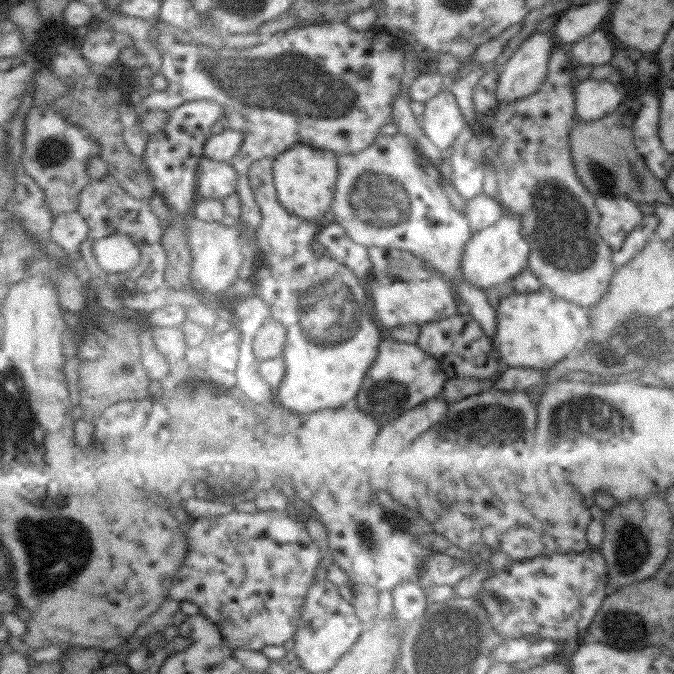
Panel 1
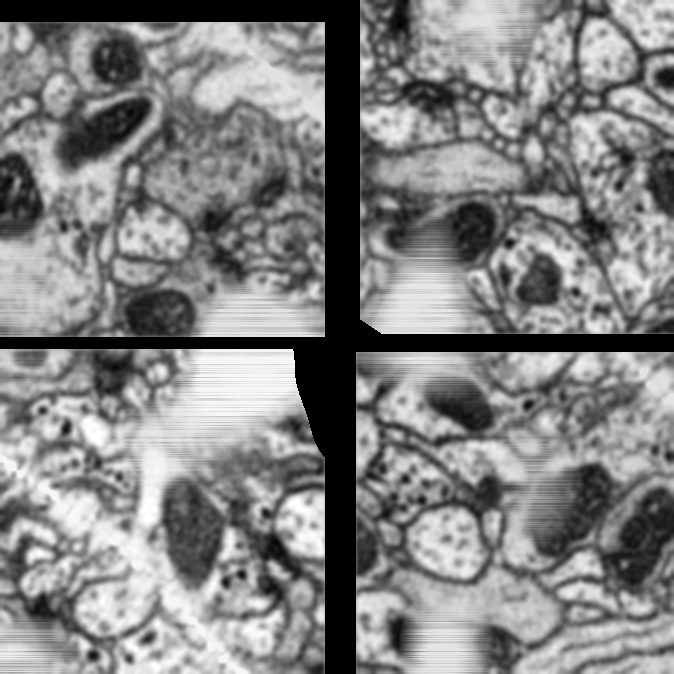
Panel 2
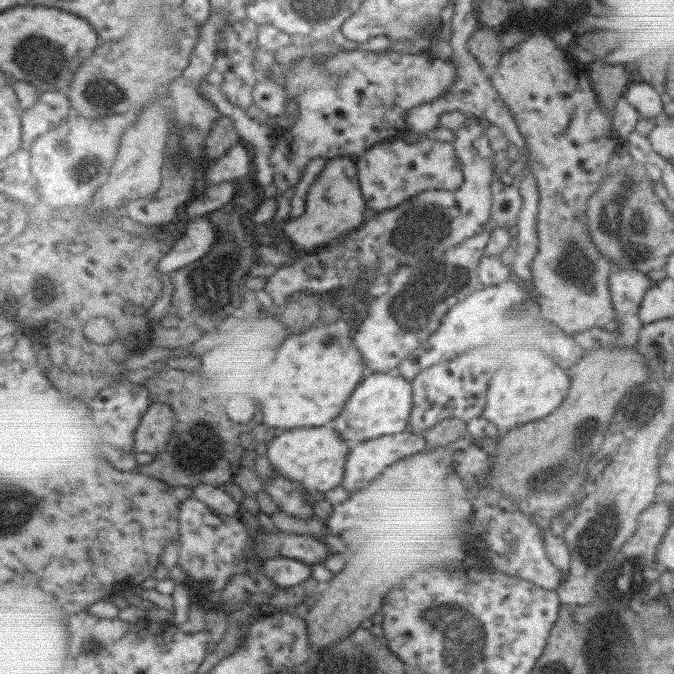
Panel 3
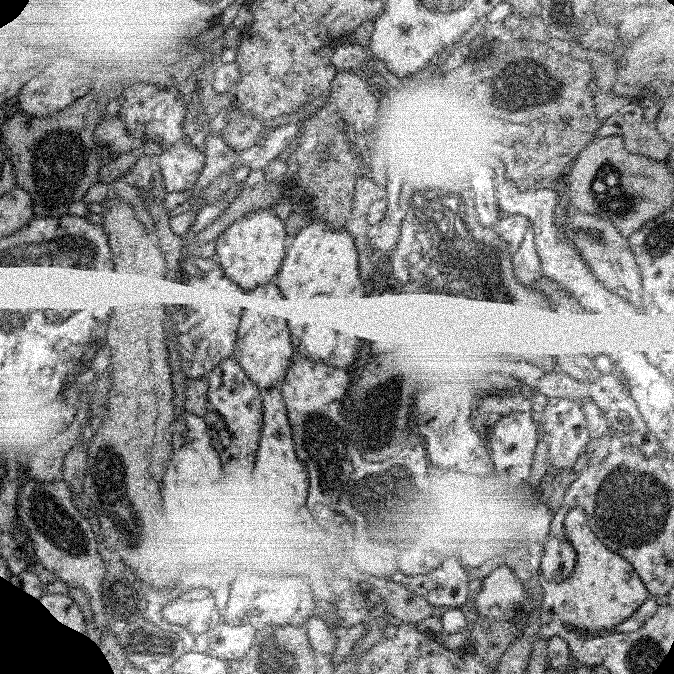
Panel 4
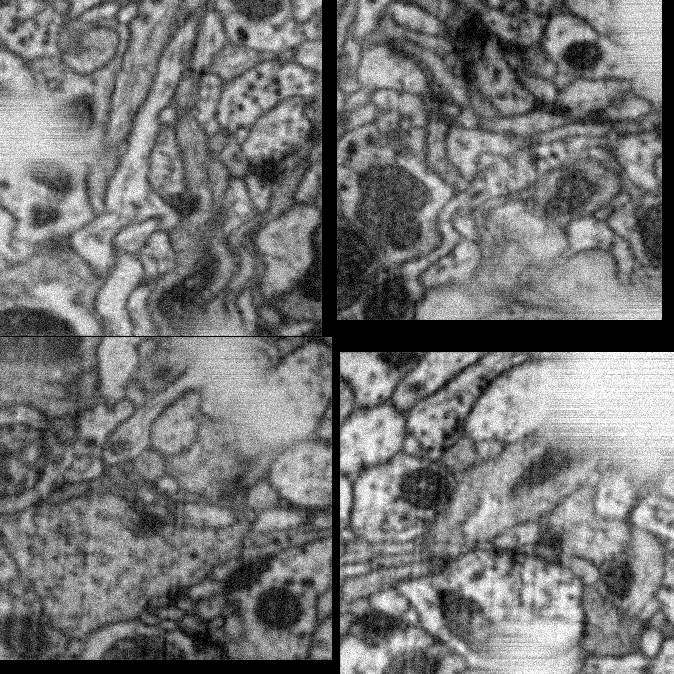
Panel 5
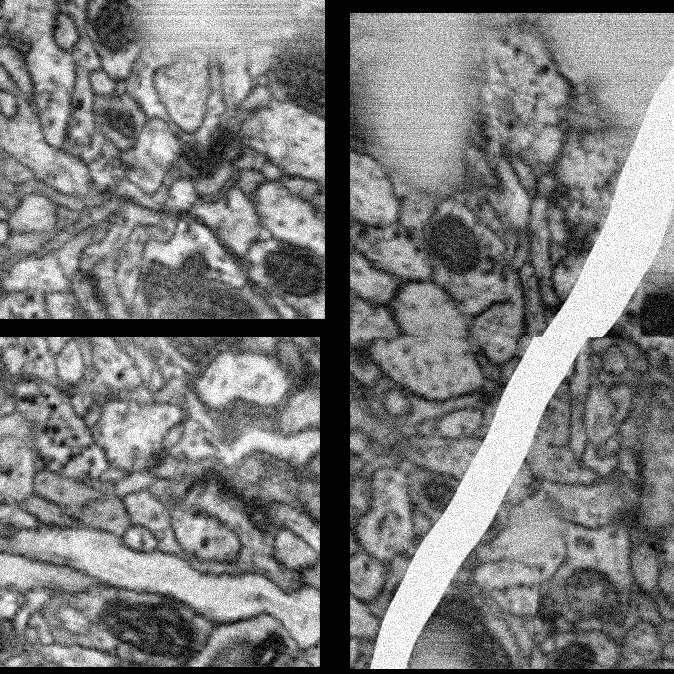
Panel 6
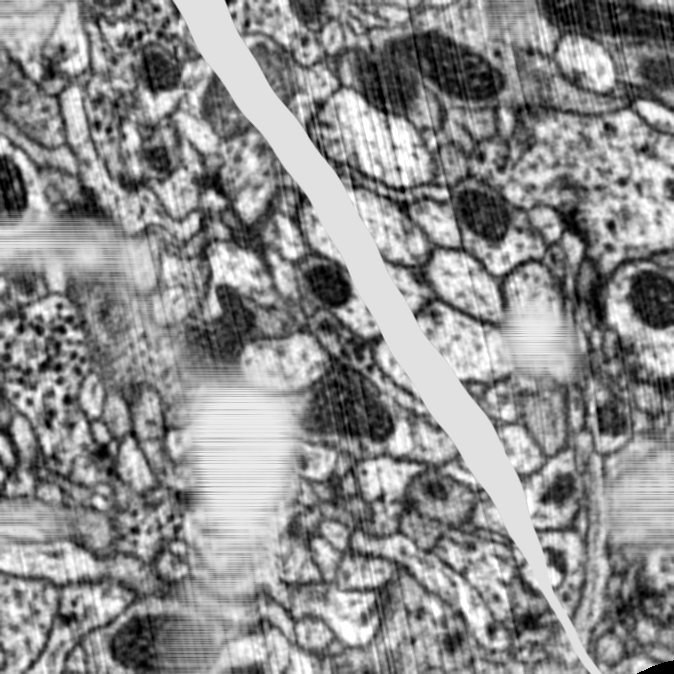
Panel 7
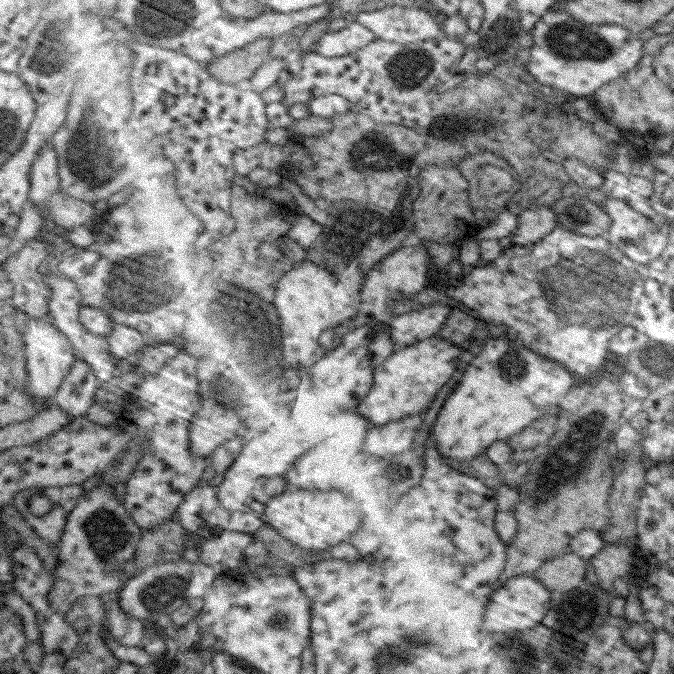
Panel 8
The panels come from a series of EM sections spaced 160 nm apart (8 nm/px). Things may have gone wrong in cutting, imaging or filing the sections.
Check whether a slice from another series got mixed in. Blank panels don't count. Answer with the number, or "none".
none

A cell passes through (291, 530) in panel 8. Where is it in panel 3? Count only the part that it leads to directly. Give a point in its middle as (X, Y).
(316, 458)

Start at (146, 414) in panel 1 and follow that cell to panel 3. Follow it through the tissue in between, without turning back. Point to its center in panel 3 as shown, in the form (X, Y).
(118, 410)

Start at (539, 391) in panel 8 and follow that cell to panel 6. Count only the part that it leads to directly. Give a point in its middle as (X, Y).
(297, 138)

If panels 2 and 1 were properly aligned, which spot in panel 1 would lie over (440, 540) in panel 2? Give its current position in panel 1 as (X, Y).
(526, 349)

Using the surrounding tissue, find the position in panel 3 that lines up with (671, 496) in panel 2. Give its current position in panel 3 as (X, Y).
(631, 170)

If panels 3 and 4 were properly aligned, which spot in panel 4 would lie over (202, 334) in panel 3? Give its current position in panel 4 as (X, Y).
(404, 185)

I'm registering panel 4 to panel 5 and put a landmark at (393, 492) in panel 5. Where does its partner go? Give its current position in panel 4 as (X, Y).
(204, 308)

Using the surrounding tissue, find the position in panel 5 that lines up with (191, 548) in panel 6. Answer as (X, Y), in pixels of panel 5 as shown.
(153, 168)

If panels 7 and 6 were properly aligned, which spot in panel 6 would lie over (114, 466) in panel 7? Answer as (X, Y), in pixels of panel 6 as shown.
(94, 448)

